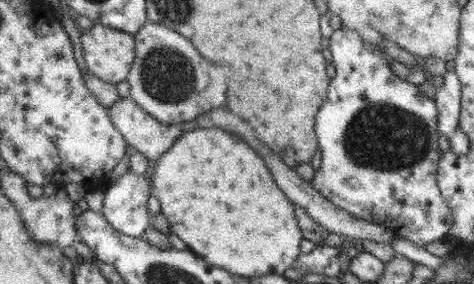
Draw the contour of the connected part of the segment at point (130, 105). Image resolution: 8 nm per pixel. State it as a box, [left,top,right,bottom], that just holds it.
[107,98,184,161]

